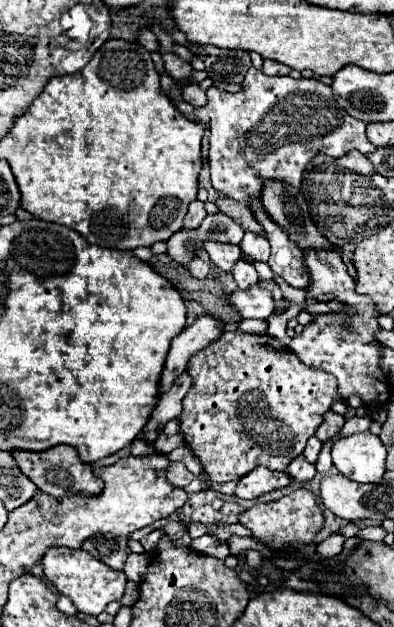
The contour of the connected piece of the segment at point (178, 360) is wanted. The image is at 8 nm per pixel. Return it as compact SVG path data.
M206 312L206 314L198 316L182 334L178 334L172 340L172 346L170 346L170 352L166 358L166 366L162 370L160 392L166 392L172 386L174 378L178 378L186 370L186 364L194 352L216 342L222 336L222 332L224 332L222 320L218 320L216 316Z

